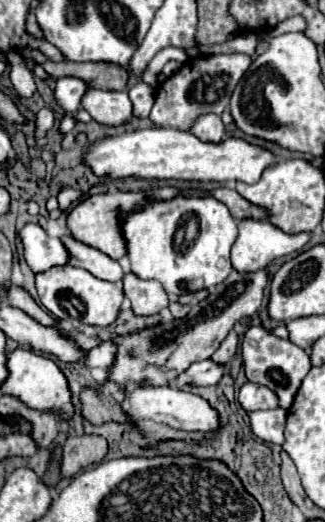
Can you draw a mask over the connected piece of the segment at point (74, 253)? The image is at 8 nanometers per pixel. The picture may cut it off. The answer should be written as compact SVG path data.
M73 235L61 237L67 253L69 253L69 265L81 267L91 271L95 277L105 281L121 281L125 271L119 265L119 261L103 255L99 249L93 249L81 241L77 241Z

